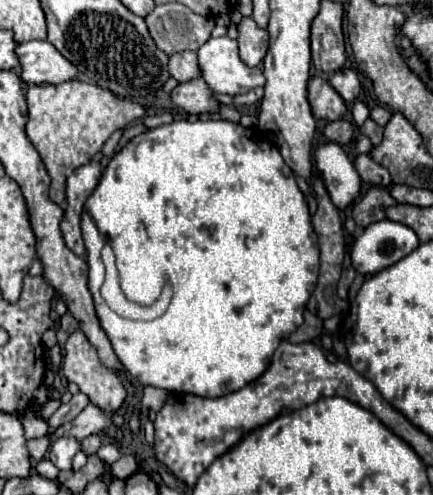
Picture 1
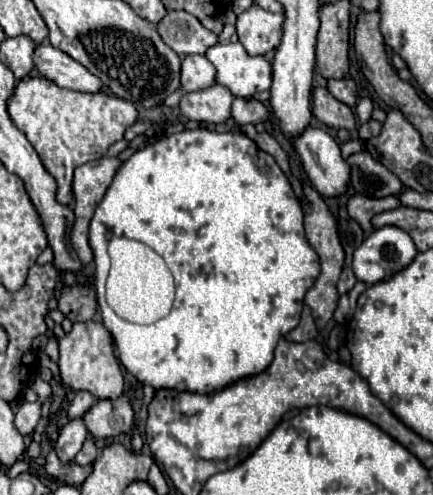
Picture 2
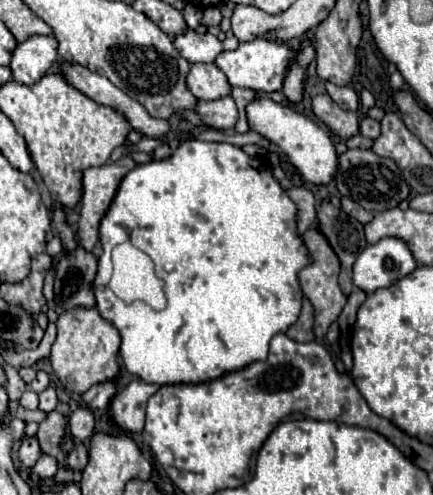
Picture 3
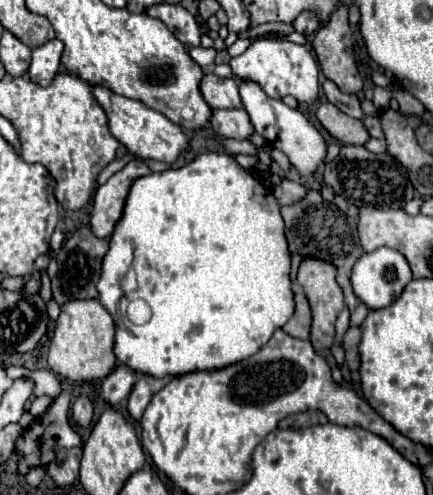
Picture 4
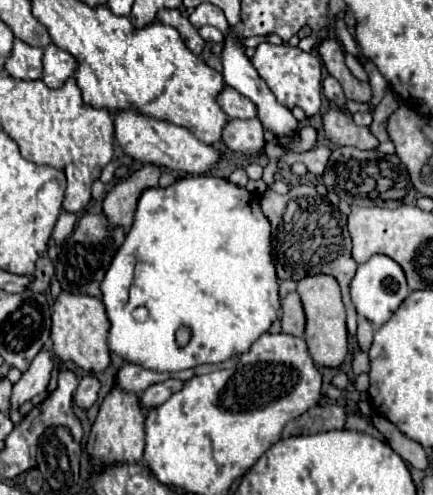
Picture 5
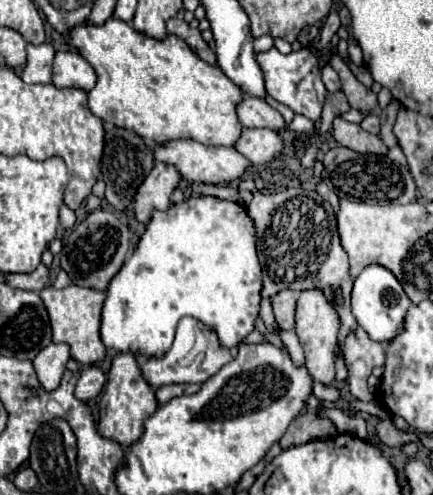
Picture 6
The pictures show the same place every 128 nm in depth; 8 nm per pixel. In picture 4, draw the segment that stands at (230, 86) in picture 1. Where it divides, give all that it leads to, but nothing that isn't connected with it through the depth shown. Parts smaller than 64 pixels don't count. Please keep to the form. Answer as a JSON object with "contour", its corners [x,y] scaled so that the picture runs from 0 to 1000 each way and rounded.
{"contour":[[[591,81],[564,109],[531,121],[540,154],[591,166],[624,198],[656,198],[661,190],[679,194],[693,206],[725,206],[734,194],[734,133],[725,113],[693,89],[651,85],[651,81]]]}

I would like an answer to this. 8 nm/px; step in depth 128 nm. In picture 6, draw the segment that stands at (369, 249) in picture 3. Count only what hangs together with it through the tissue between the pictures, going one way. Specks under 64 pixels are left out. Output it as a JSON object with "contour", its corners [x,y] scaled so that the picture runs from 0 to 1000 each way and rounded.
{"contour":[[[855,533],[818,566],[813,630],[827,646],[827,655],[868,691],[891,695],[928,667],[928,646],[933,646],[933,634],[947,618],[952,618],[952,610],[942,606],[928,574],[915,566],[915,558],[905,558],[905,549],[896,549],[896,541],[887,541],[878,533]]]}

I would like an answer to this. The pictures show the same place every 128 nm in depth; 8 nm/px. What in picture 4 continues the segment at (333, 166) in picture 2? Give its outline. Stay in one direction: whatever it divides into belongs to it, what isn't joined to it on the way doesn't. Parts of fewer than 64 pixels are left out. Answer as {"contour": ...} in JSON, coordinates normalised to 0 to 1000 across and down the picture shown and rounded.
{"contour":[[[559,166],[559,174],[554,174],[554,198],[559,198],[564,222],[577,234],[587,267],[600,271],[600,275],[610,275],[624,287],[624,295],[651,303],[665,315],[670,331],[697,356],[721,356],[748,331],[753,287],[748,287],[744,271],[725,259],[725,251],[711,246],[707,234],[688,218],[670,218],[651,202],[614,194],[605,186],[605,178],[596,170],[587,170],[587,166]]]}

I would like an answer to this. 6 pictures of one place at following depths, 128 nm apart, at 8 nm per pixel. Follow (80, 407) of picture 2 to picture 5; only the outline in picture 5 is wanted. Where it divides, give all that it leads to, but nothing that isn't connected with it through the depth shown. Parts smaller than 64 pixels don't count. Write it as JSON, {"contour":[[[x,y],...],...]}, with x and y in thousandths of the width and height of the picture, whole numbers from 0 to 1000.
{"contour":[[[286,735],[268,760],[268,780],[286,792],[314,792],[323,796],[328,788],[337,788],[346,776],[360,776],[360,772],[374,772],[383,764],[411,764],[411,752],[402,756],[388,756],[388,752],[346,752],[328,739],[314,739],[314,735]]]}

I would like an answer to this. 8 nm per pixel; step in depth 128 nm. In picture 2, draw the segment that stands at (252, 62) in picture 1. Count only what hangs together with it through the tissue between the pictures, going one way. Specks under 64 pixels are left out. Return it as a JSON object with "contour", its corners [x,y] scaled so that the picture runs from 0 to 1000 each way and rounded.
{"contour":[[[582,12],[550,32],[545,65],[577,113],[624,109],[651,77],[651,24],[628,28]]]}

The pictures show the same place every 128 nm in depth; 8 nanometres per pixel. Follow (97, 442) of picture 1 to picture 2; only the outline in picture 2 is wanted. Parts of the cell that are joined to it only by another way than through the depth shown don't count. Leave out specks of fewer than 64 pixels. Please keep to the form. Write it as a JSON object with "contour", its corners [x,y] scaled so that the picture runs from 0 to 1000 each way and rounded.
{"contour":[[[203,881],[199,889],[194,889],[194,901],[189,901],[189,909],[176,917],[176,937],[185,937],[185,941],[199,941],[199,937],[212,937],[217,929],[222,929],[222,921],[226,921],[226,905],[222,905],[222,897],[217,897],[217,885],[212,881]]]}

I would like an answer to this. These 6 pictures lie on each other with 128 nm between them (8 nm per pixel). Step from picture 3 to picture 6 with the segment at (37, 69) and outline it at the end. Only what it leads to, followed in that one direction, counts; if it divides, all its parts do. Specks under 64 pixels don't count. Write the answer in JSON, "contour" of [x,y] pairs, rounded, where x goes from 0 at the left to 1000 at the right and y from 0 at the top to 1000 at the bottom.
{"contour":[[[129,105],[120,129],[120,170],[129,178],[208,182],[222,170],[217,137],[176,105]]]}

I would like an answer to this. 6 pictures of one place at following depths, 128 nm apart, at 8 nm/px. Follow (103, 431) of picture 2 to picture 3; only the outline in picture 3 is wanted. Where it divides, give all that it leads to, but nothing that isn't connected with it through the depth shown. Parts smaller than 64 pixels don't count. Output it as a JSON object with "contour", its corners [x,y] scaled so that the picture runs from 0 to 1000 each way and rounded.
{"contour":[[[305,768],[254,808],[249,844],[259,848],[259,857],[286,873],[328,873],[342,800],[351,800],[365,784],[365,776]]]}

